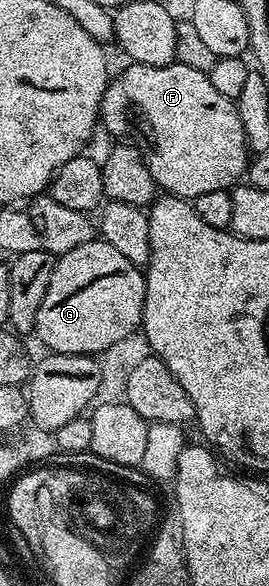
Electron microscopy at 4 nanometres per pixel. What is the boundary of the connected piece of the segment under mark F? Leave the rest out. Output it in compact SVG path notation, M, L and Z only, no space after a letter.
M174 61L168 66L141 66L138 64L127 64L127 67L119 75L112 77L107 84L107 91L103 93L103 99L99 105L99 122L112 134L115 140L126 140L128 143L138 147L143 156L145 165L160 191L173 194L176 198L193 200L205 192L217 192L218 190L231 190L246 175L249 163L249 151L245 132L241 128L241 116L237 112L235 102L230 98L221 96L217 88L213 88L210 77L204 71L197 68L189 68L185 64Z

